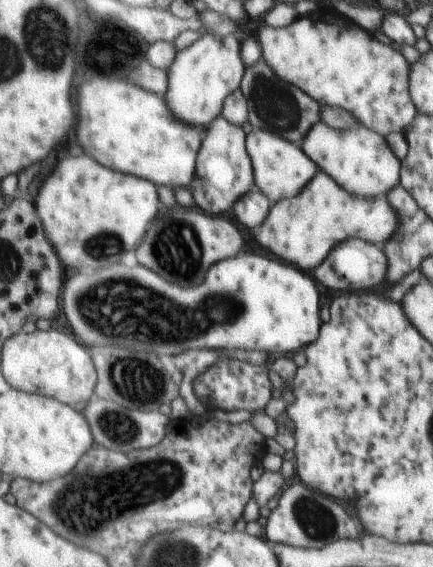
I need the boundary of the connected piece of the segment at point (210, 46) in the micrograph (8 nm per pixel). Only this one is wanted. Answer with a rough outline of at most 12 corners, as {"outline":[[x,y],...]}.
{"outline":[[240,35],[177,51],[162,96],[181,123],[207,127],[239,88]]}

